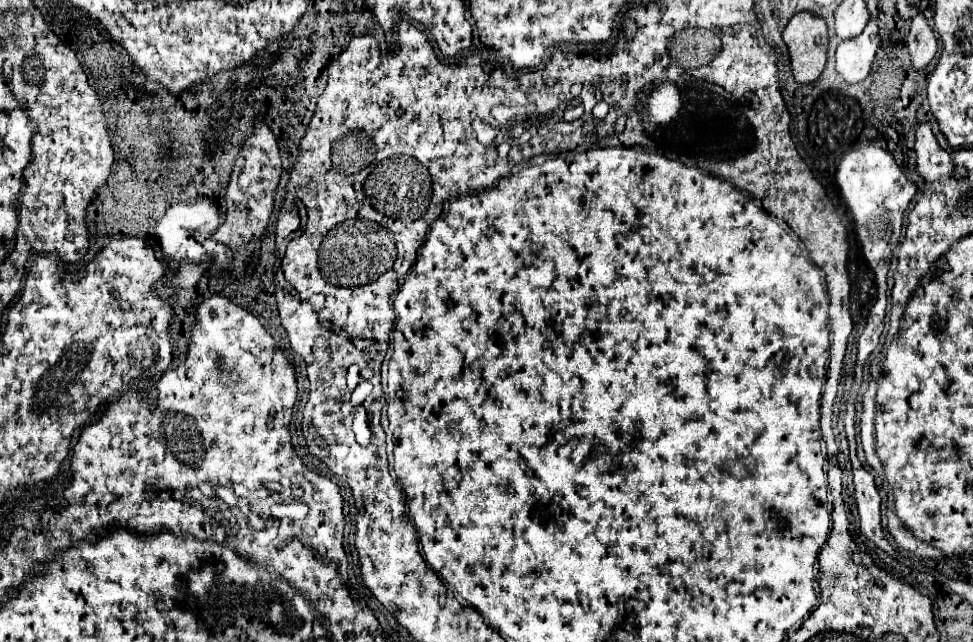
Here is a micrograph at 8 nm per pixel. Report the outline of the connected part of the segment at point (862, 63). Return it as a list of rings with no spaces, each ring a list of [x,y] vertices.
[[[870,20],[860,36],[840,42],[836,50],[836,70],[844,80],[856,84],[870,74],[872,62],[882,44],[878,32],[880,32],[878,24]]]

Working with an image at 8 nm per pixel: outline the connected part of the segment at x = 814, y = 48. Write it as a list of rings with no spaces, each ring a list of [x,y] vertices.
[[[798,12],[784,28],[782,38],[790,52],[794,78],[802,84],[814,82],[826,66],[828,52],[826,20],[812,12]]]

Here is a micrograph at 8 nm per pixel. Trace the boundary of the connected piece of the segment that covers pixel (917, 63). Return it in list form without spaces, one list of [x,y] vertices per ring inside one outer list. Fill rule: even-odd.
[[[924,14],[914,16],[910,22],[912,24],[910,24],[910,32],[906,36],[906,42],[910,48],[912,66],[916,70],[922,70],[936,54],[936,36]]]

